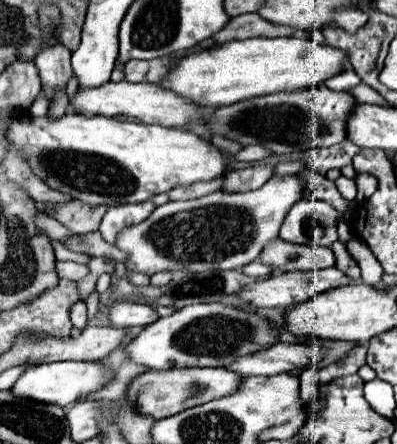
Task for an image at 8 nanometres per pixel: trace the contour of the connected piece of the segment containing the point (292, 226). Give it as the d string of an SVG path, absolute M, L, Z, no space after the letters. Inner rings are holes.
M304 197L288 211L280 229L280 239L298 245L332 247L332 243L338 241L336 221L338 211L332 205Z

